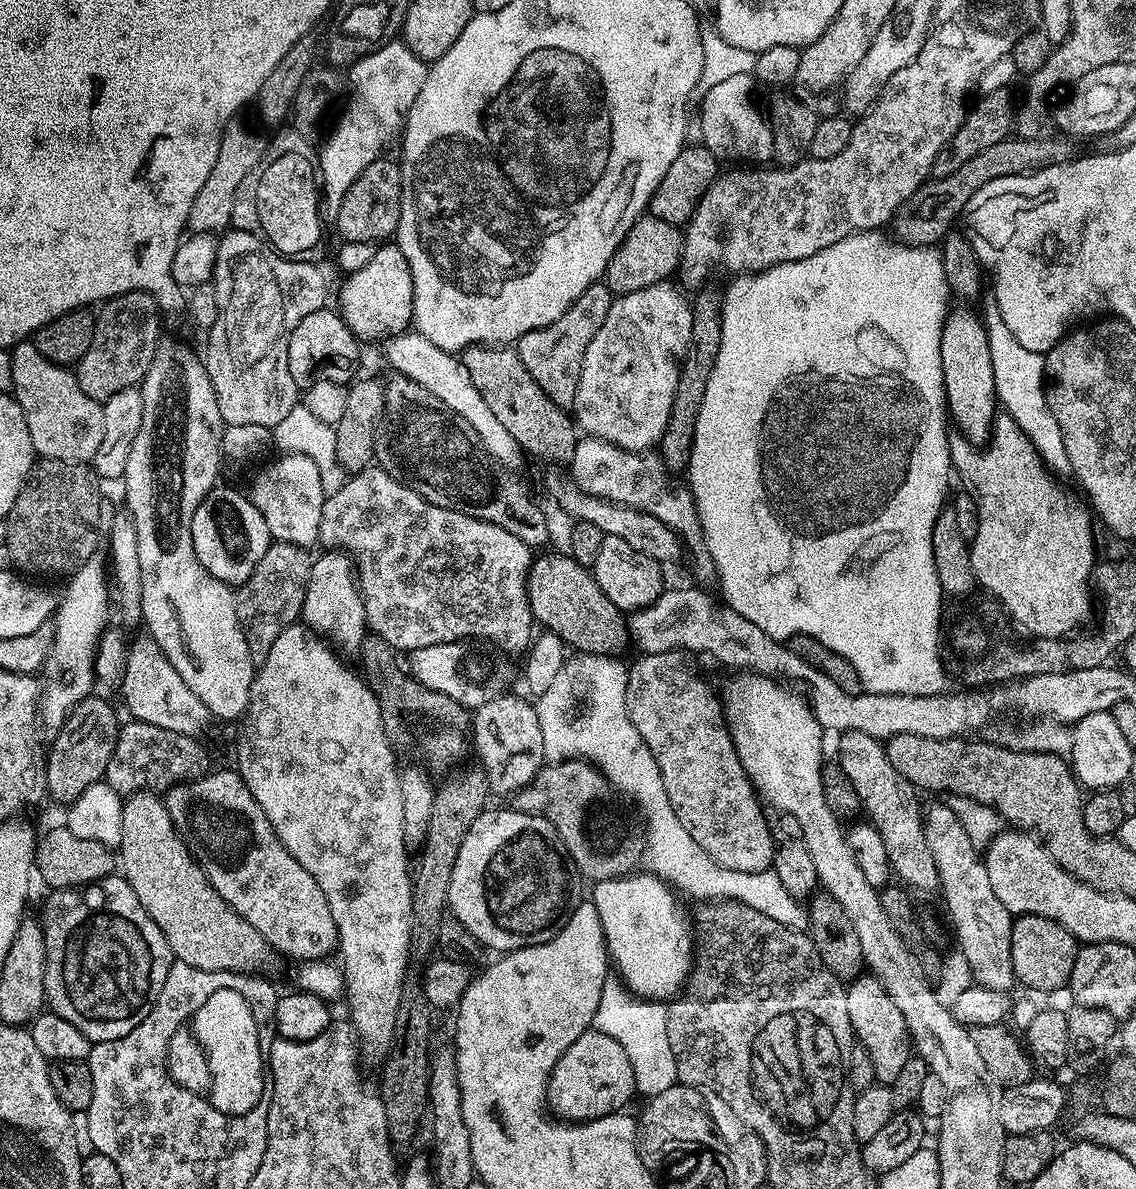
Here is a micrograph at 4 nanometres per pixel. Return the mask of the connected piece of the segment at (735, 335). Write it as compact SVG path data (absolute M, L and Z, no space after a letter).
M880 230L871 232L855 232L853 236L842 238L834 242L834 246L826 246L826 250L818 250L818 254L810 254L810 258L791 260L785 264L775 264L773 268L766 268L755 274L744 274L728 288L728 296L723 297L720 309L720 349L716 355L716 361L712 367L710 378L706 382L706 394L702 398L702 406L698 410L698 422L694 430L694 442L692 443L692 456L688 459L686 473L687 483L692 489L692 497L696 500L698 518L702 522L702 534L708 547L710 558L716 567L718 585L724 591L727 607L742 617L747 624L753 624L758 630L762 630L765 636L772 637L773 641L787 641L787 636L796 636L792 641L787 641L786 647L804 664L814 666L826 678L830 678L832 684L842 686L846 694L859 696L861 692L877 692L894 696L939 696L945 691L944 676L946 669L942 659L942 628L940 632L940 583L934 566L934 550L932 549L932 531L934 522L938 518L941 509L946 506L944 495L948 492L948 475L953 475L954 469L952 459L948 450L949 429L944 429L946 424L946 401L944 399L944 371L942 370L942 358L940 357L940 343L942 342L942 330L944 329L944 318L950 311L950 289L946 282L946 274L942 270L939 251L935 247L914 248L911 244L901 244L890 241L884 237L885 233Z

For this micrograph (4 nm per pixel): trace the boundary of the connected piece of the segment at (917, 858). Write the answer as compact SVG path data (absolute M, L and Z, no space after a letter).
M845 732L839 740L838 763L843 766L843 772L850 778L855 793L859 796L861 807L865 814L868 814L869 823L872 823L881 834L893 873L907 887L912 886L920 892L937 891L937 868L934 866L929 847L926 846L922 808L919 808L916 800L917 791L898 774L894 766L890 766L884 748L874 737L861 732Z

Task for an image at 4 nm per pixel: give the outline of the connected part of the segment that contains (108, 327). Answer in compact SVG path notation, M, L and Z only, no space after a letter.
M141 290L103 301L96 312L94 338L90 338L90 347L74 365L74 383L91 400L101 402L108 400L110 394L118 390L137 387L150 370L156 347L162 342L160 320L162 313L155 299Z

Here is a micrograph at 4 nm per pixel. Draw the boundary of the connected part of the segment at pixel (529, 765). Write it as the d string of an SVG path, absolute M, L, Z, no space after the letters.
M501 694L475 709L470 720L470 740L474 752L480 755L479 767L488 779L488 791L493 797L511 797L527 788L546 764L541 755L542 729L539 726L541 713L535 711L520 696Z

